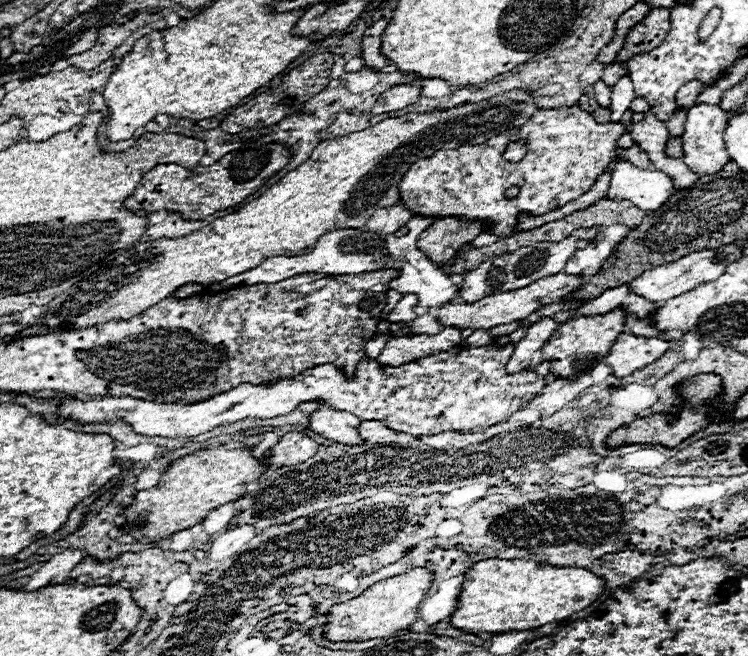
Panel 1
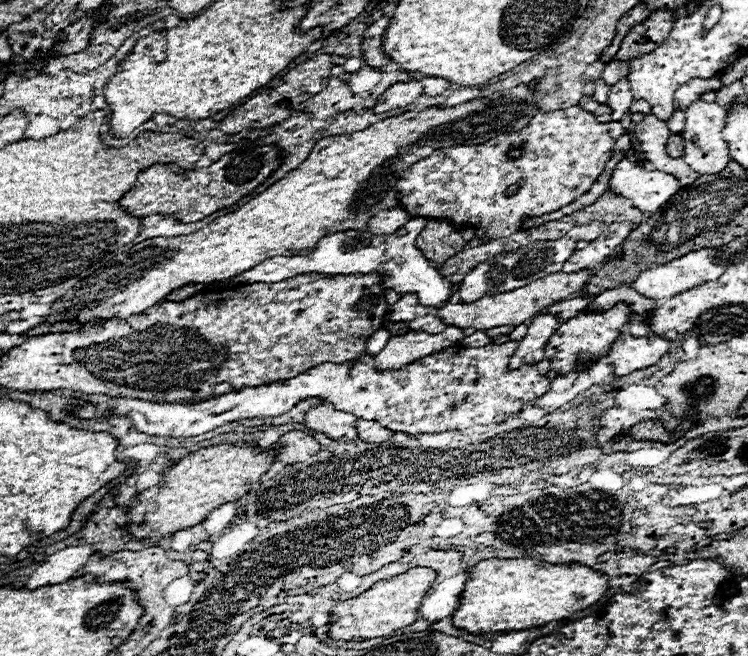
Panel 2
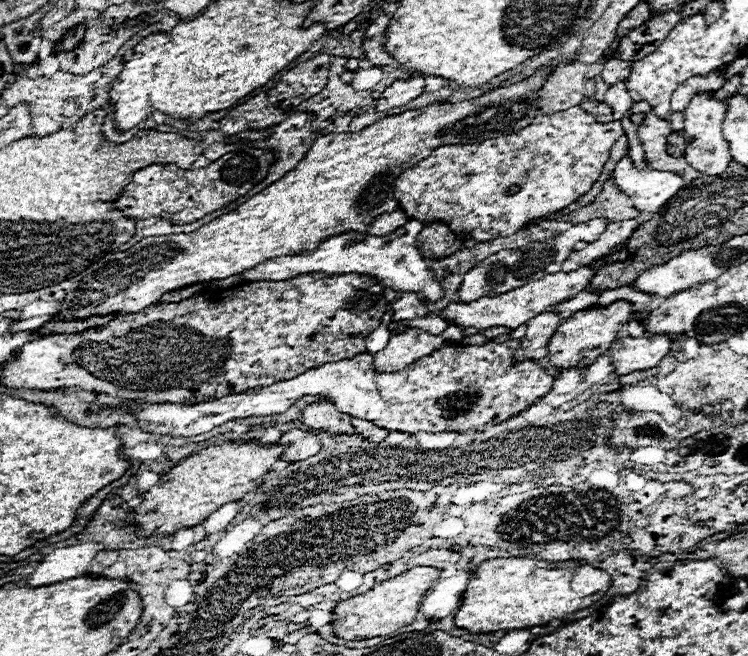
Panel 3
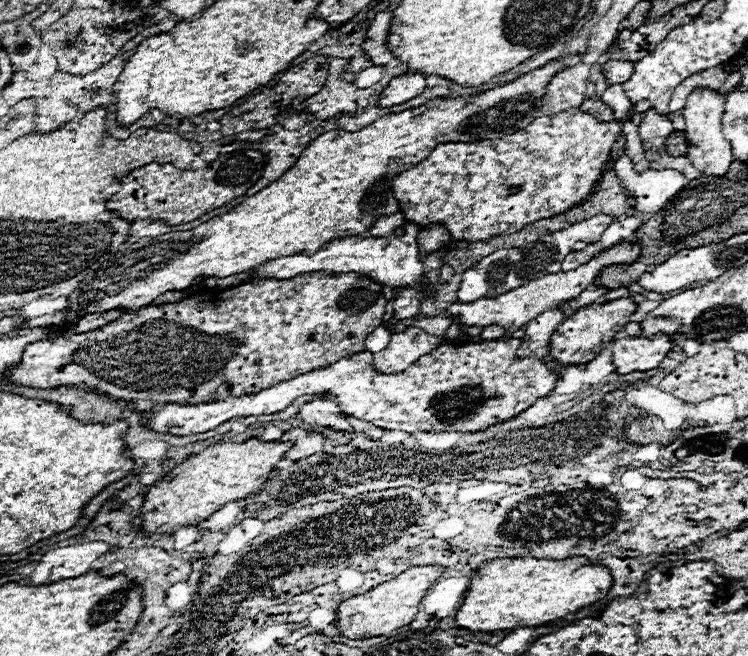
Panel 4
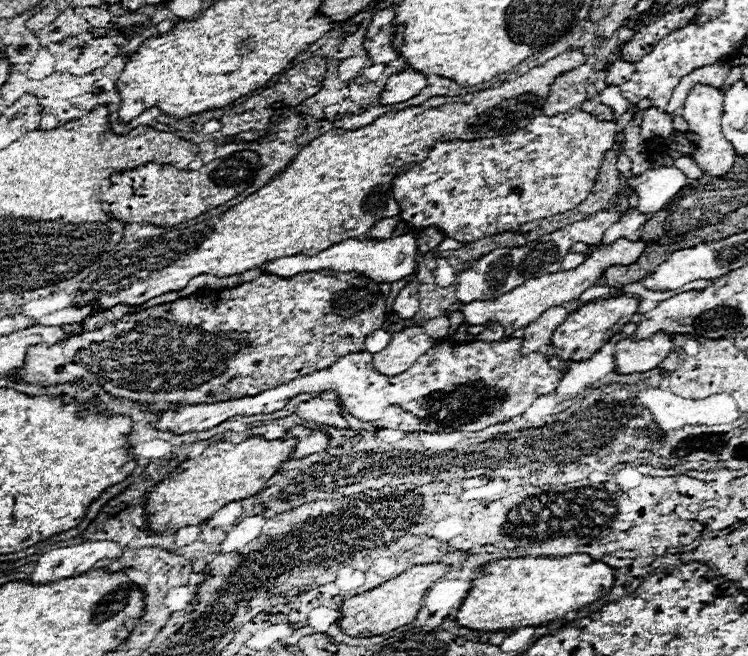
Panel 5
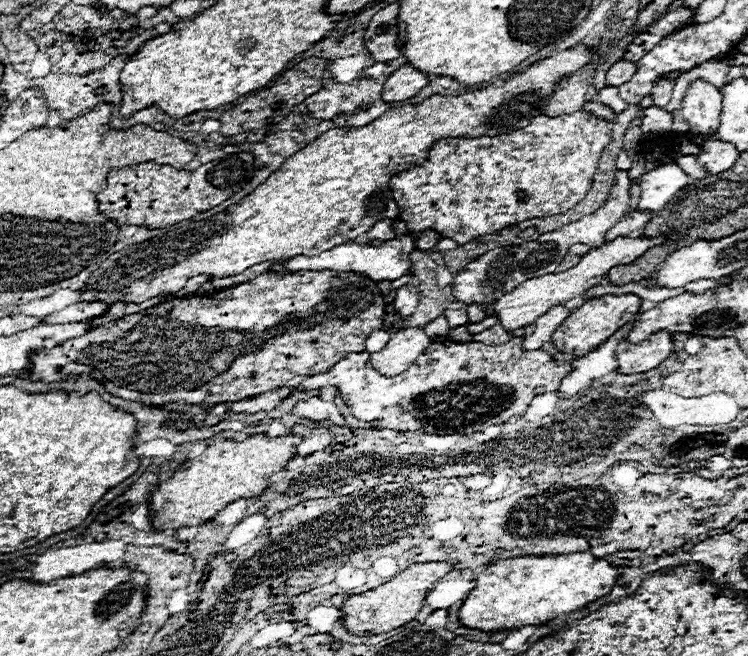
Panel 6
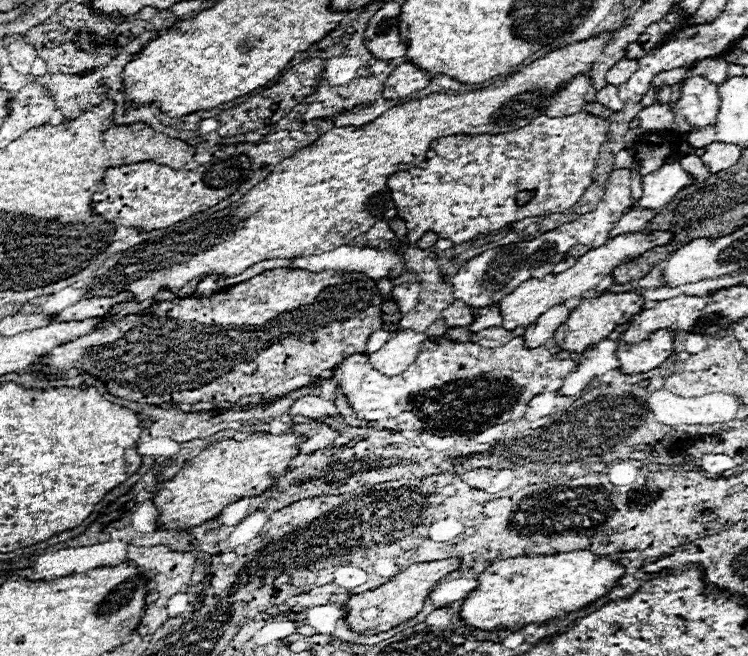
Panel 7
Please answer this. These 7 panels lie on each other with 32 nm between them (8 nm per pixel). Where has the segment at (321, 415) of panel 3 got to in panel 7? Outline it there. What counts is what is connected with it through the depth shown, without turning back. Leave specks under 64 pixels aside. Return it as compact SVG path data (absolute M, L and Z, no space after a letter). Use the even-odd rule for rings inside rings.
M306 396L294 402L290 408L290 414L312 418L312 420L322 420L322 418L334 418L336 422L342 422L342 416L338 408L334 406L332 400L322 400L320 396Z

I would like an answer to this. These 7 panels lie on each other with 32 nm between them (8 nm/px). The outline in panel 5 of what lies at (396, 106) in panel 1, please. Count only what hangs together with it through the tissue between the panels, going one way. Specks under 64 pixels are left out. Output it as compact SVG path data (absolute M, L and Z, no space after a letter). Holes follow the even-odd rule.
M406 68L404 72L394 74L388 80L388 84L382 90L380 104L392 106L392 104L398 104L398 102L406 102L406 100L418 96L420 90L426 88L426 86L428 86L426 84L426 76L422 72L416 72L412 68Z

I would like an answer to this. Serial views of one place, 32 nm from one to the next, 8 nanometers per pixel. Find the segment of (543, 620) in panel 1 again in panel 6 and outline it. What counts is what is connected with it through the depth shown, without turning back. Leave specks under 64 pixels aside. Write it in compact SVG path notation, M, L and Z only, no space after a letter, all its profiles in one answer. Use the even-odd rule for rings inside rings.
M574 552L562 556L520 556L520 558L506 558L496 560L486 566L484 572L476 578L476 588L470 590L468 598L458 610L458 620L466 628L478 628L484 632L506 630L506 628L522 628L522 626L540 626L556 616L576 612L582 606L606 596L618 578L618 568L608 564L602 558L590 556L590 552Z

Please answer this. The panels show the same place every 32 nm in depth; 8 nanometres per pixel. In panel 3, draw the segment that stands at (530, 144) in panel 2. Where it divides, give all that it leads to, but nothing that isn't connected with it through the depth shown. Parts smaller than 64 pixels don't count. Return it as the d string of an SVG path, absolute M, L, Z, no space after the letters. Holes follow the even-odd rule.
M580 106L542 114L520 132L486 140L482 144L452 144L440 146L420 164L404 170L394 182L394 196L408 218L422 222L448 222L454 234L468 232L474 240L492 240L496 236L510 236L524 228L526 222L554 214L584 196L598 180L612 144L624 134L620 120L602 124ZM510 186L518 186L516 194L508 194Z

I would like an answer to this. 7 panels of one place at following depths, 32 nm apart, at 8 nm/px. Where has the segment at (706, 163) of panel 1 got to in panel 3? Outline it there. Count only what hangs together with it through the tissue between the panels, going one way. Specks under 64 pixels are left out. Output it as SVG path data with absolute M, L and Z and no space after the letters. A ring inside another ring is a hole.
M708 92L696 94L684 110L684 118L686 118L686 128L682 132L682 136L686 138L684 158L694 170L698 170L702 174L714 174L716 176L716 174L724 172L728 168L728 164L732 162L730 146L722 136L724 116L726 116L726 106L722 102L718 102L716 98L708 100Z

